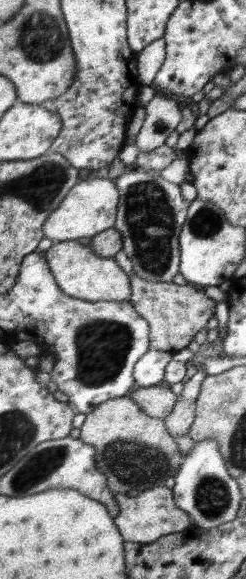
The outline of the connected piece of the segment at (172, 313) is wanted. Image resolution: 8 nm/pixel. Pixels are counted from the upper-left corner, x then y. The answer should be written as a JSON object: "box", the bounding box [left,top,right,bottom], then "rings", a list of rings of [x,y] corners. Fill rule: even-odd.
{"box":[129,275,217,353],"rings":[[[136,275],[129,277],[129,281],[131,284],[129,301],[136,312],[148,321],[149,347],[152,350],[175,353],[186,348],[214,316],[217,302],[208,298],[204,291],[173,282],[150,283]]]}

